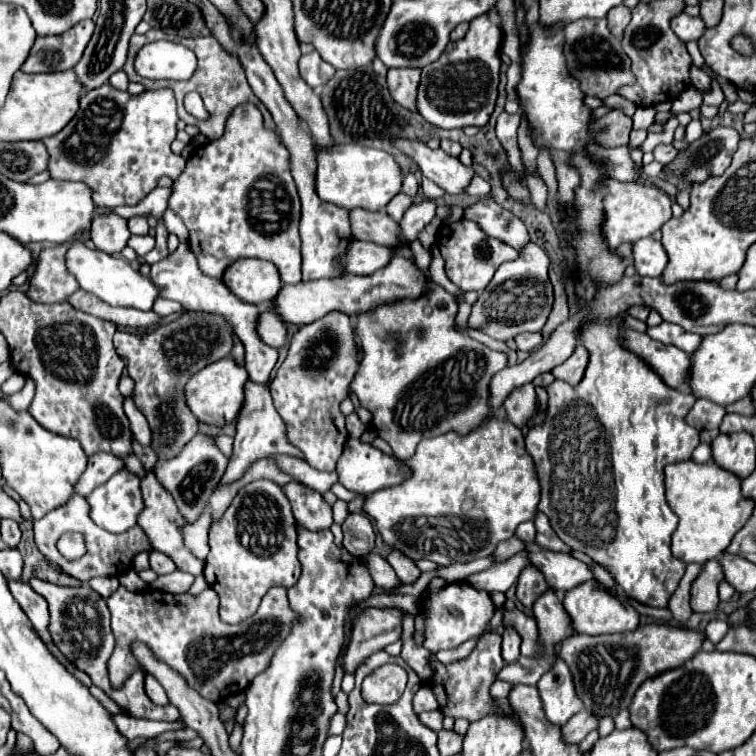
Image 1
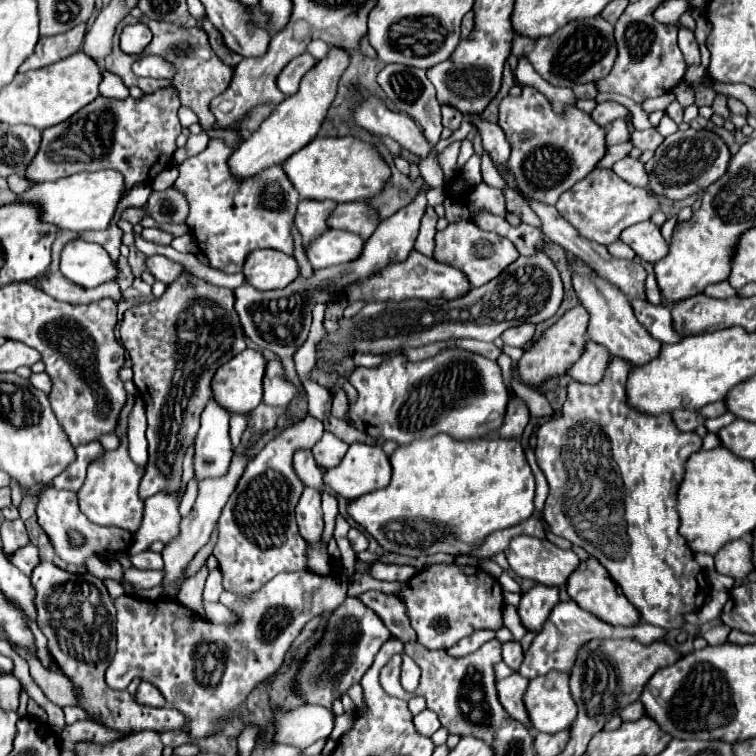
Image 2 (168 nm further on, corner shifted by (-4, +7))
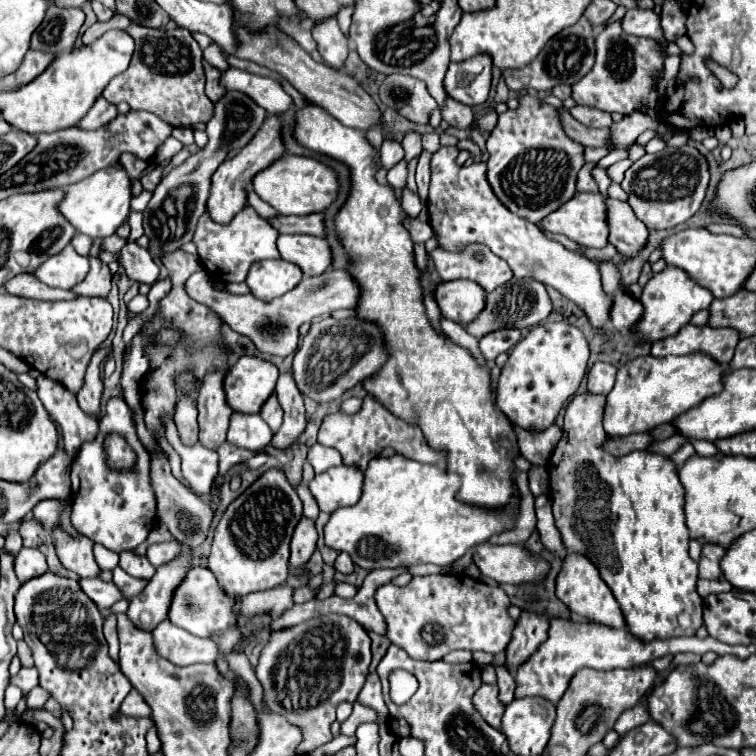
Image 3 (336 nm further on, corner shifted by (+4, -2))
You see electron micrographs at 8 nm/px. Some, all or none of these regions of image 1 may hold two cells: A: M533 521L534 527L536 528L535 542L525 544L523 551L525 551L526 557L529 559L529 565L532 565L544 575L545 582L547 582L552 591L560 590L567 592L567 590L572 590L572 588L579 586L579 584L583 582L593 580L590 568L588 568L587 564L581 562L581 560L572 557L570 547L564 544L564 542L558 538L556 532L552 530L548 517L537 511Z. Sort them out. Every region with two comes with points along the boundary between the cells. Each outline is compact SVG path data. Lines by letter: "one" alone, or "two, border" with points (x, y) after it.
A: two, border (534, 543), (552, 550), (567, 551), (569, 553)

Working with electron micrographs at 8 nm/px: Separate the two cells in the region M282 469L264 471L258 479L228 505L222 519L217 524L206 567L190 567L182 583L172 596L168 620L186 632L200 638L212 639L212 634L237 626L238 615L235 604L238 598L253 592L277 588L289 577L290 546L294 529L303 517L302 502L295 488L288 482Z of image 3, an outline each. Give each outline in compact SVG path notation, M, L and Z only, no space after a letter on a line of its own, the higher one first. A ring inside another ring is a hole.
M282 469L264 471L258 479L228 505L217 524L209 554L209 570L216 575L221 589L230 597L241 598L253 592L277 588L289 577L290 546L294 529L303 517L302 502Z
M190 567L172 596L167 619L174 626L183 628L194 636L212 639L212 634L215 632L237 626L238 615L235 611L237 601L237 597L230 597L224 589L221 589L216 575L208 567Z

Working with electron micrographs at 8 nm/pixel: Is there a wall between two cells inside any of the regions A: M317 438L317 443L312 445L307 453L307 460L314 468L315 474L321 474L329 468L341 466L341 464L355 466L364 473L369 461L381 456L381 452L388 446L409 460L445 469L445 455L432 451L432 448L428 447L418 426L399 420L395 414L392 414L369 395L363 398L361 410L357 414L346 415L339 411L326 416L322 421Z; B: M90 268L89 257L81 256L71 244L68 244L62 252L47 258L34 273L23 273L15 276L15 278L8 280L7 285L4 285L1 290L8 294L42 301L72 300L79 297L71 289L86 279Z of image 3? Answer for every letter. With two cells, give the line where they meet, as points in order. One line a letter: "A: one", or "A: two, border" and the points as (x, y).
A: two, border (317, 443), (334, 448), (341, 455), (342, 463)
B: two, border (32, 273), (43, 283), (51, 287), (70, 290)

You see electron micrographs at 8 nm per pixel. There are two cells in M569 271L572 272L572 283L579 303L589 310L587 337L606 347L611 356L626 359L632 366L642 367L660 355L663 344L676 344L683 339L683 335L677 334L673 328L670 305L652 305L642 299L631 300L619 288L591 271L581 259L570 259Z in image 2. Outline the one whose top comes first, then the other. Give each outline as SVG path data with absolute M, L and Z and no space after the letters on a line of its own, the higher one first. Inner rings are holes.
M570 259L569 271L572 272L572 283L579 303L589 310L587 337L592 342L606 347L611 356L626 359L632 366L642 367L660 355L663 343L652 338L645 327L641 326L640 321L636 319L631 299L627 295L623 295L619 288L596 275L595 271L591 271L581 259Z
M631 300L636 319L645 327L652 338L658 339L663 344L676 344L683 339L673 328L673 319L670 305L652 305L647 300Z

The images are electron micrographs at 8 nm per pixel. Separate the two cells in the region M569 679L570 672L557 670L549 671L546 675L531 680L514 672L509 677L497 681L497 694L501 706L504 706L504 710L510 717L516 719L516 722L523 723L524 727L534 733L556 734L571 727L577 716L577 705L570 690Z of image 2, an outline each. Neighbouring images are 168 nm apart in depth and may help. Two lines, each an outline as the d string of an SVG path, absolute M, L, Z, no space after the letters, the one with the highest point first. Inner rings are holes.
M553 670L530 680L524 704L534 733L556 734L572 726L577 705L569 679L570 672Z
M514 672L509 677L497 681L496 687L501 706L504 706L508 715L516 719L516 722L523 723L528 730L533 731L533 725L529 722L524 704L524 694L529 684L530 680L522 677L520 673Z

